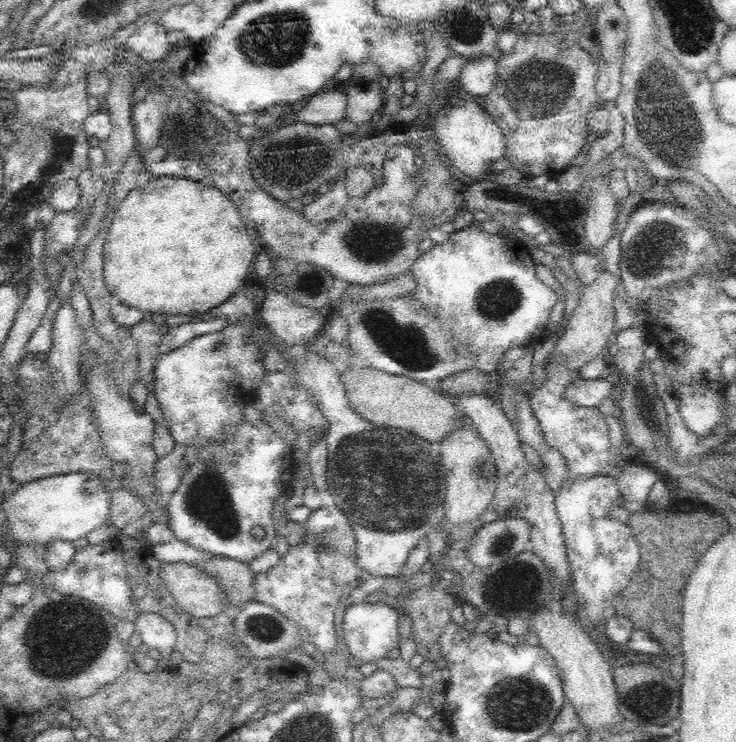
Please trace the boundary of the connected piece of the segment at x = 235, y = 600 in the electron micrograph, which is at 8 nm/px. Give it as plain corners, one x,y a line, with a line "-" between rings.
220,557
208,560
201,568
216,579
218,586
228,595
230,604
238,610
247,602
254,601
255,574
250,570
249,564

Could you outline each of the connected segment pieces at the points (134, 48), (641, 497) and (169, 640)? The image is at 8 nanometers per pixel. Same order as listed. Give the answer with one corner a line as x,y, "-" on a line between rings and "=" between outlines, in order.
148,20
136,28
126,38
122,46
123,53
134,52
140,56
141,60
152,63
154,60
161,62
168,56
167,30
159,25
159,22
=
623,460
617,467
622,474
615,477
620,494
624,501
640,501
645,504
648,493
652,490
658,474
651,465
630,464
=
151,610
138,614
135,630
141,637
141,642
148,648
158,650
165,659
170,658
172,651
175,650
177,630
160,613

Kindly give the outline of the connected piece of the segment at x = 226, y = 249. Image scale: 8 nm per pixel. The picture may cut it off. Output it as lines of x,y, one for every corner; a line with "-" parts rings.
159,175
149,179
139,178
136,187
115,207
115,211
112,214
111,226
108,229
102,250
103,278
112,297
116,296
121,304
129,308
136,308
144,313
164,314
165,316
168,314
176,316
178,314
185,319
189,319
194,318
197,314
208,312
208,310
212,310
216,306
220,306
222,302
226,302
228,298
235,294
236,290
240,288
240,284
244,284
242,278
246,276
248,266
250,266
251,261
254,261
255,256
258,254
258,248
260,246
254,244
254,240
248,237
246,225
242,222
240,211
238,211
236,204
217,188
208,188
208,185
203,185
200,181
182,176

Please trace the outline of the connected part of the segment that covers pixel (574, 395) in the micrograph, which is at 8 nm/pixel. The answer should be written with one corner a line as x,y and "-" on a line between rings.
575,377
566,388
564,388
564,399
576,404
577,406
584,408
597,408
608,396
614,396
615,394
610,394
611,391
615,391
614,387
606,381
604,377
597,379
588,379
584,377

